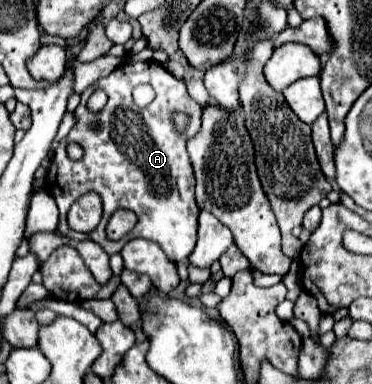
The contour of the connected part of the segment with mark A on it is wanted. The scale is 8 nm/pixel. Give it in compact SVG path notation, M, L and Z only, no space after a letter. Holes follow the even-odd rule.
M155 61L127 63L105 79L93 83L83 95L75 109L75 125L65 139L61 139L53 169L49 167L45 175L45 191L51 193L59 207L59 233L73 239L91 237L103 247L107 255L119 253L121 247L135 237L145 237L161 245L165 255L177 263L187 261L197 241L197 217L199 207L195 203L195 179L193 167L185 143L201 127L201 105L197 105L181 79L175 79L167 69ZM137 85L151 85L155 89L155 99L147 107L137 107L133 103L133 89ZM95 89L105 89L109 95L107 105L99 113L87 109L87 99ZM173 113L185 113L189 125L185 131L177 131L173 123ZM77 143L83 147L85 155L79 161L69 159L67 145ZM85 193L97 193L103 201L103 219L91 235L77 233L67 225L67 211ZM117 209L131 209L137 215L137 225L119 241L111 241L105 233L107 221Z

